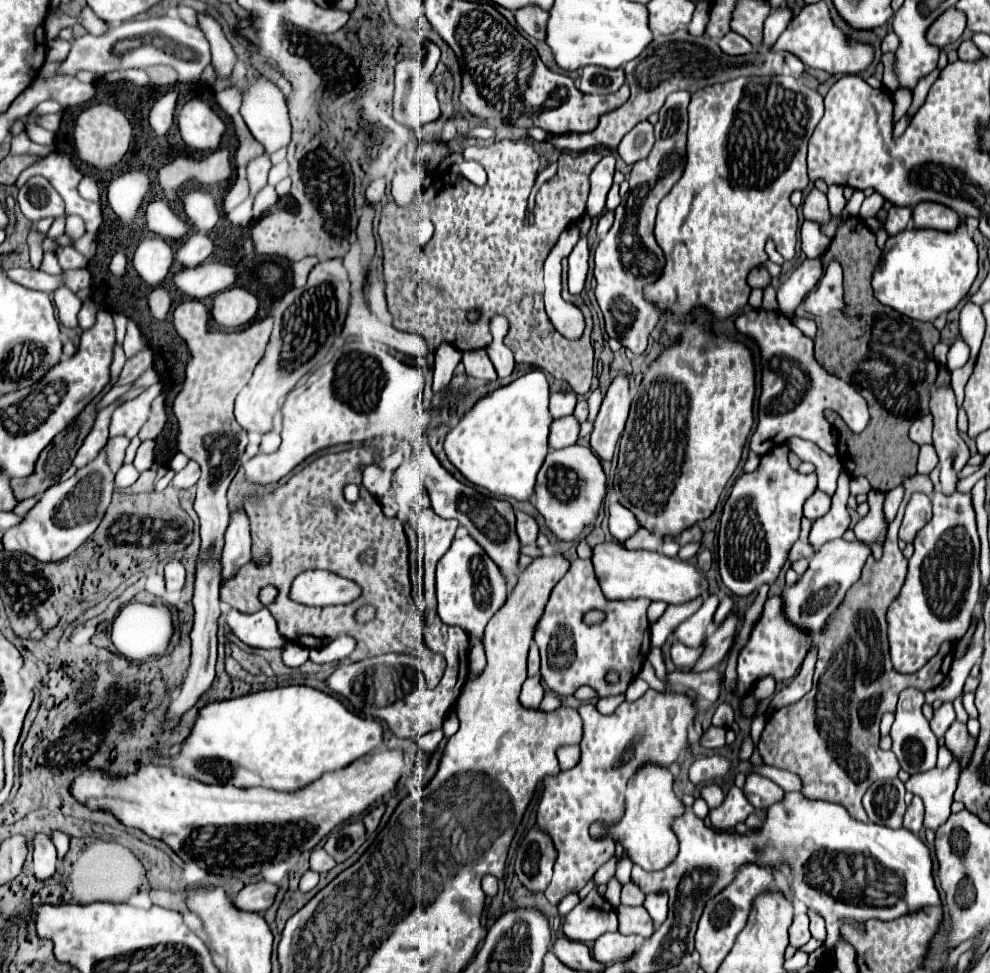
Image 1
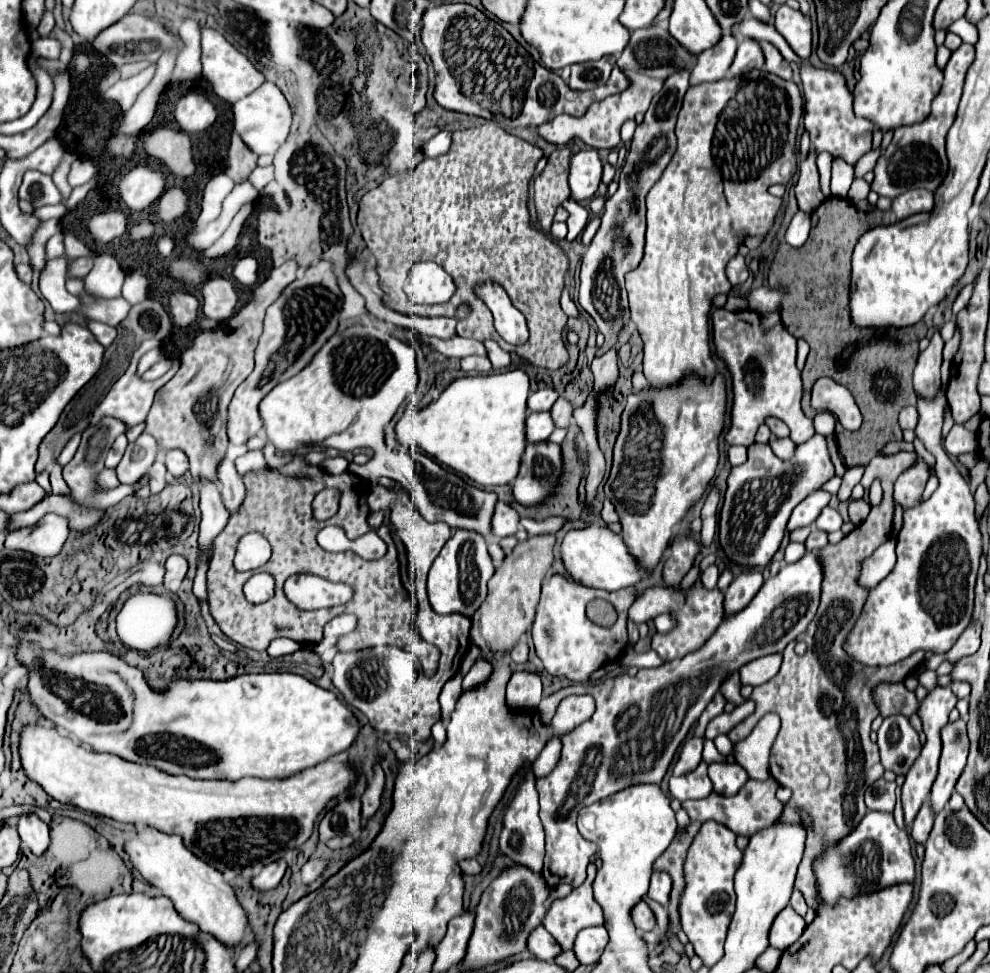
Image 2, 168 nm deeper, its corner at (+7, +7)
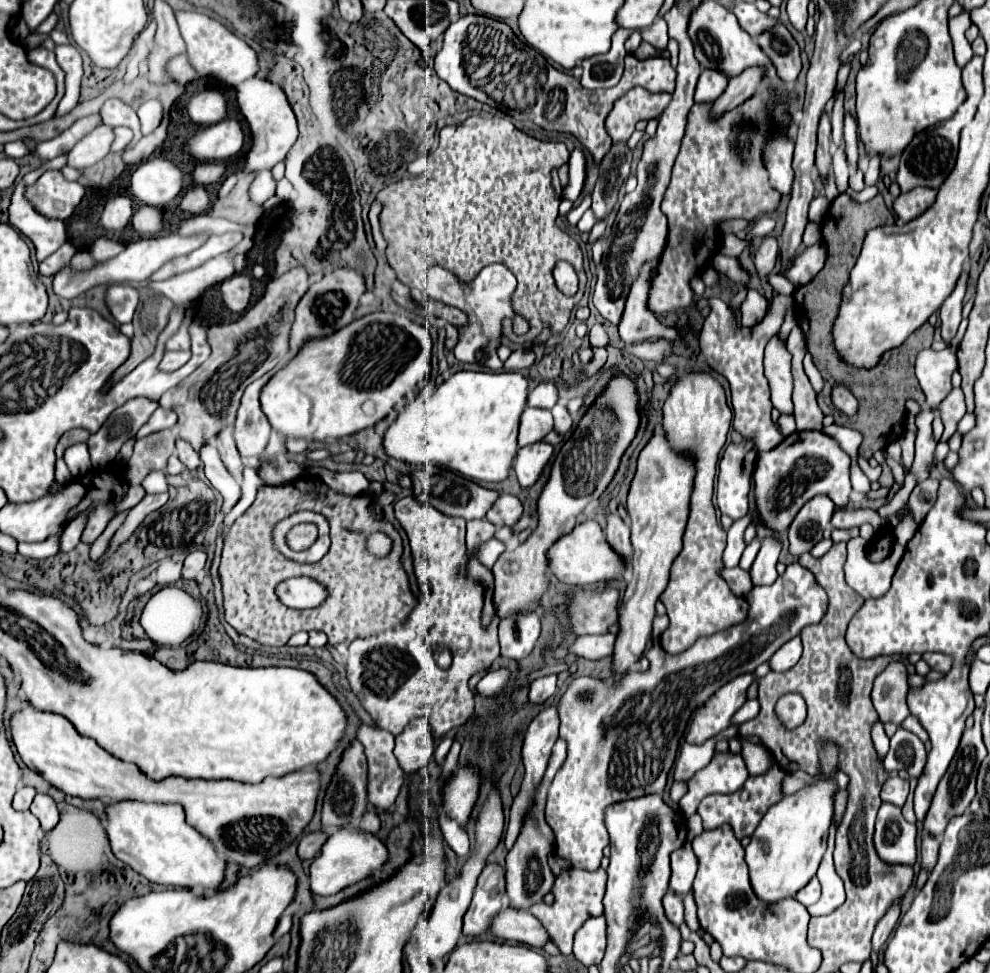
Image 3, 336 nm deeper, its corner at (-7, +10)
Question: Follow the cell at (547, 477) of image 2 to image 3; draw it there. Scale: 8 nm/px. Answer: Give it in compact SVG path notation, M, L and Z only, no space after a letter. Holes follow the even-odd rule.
M536 442L518 450L514 458L514 472L522 488L532 486L538 480L538 476L544 470L544 464L548 464L552 454L554 454L554 446L546 442Z

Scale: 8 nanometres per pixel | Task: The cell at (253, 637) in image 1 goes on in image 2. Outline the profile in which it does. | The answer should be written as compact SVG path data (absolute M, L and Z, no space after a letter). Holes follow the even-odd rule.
M202 569L196 571L196 579L194 579L194 595L208 603L208 591L206 591L206 573L202 573Z

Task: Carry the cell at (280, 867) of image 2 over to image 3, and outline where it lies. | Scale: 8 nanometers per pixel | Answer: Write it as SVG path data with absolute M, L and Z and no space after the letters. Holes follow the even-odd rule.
M316 830L316 832L308 832L302 836L300 844L298 844L298 856L302 860L308 860L308 858L314 858L316 852L324 846L324 842L328 840L328 834L322 832L322 830Z

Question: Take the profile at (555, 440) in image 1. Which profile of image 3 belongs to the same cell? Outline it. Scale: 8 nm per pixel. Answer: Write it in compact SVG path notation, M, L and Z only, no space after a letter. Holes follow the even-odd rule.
M526 408L520 416L520 432L518 444L528 446L542 440L552 430L552 414L550 410L540 408Z

